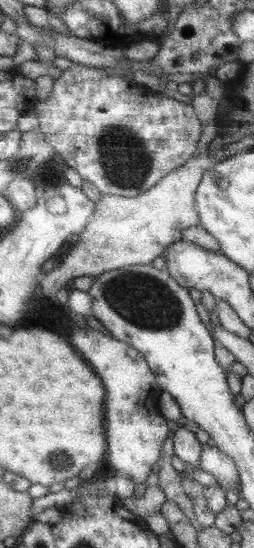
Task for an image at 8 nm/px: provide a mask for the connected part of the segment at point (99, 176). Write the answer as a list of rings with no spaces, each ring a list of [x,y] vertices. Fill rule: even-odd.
[[[74,63],[67,69],[62,70],[58,78],[53,79],[53,85],[48,97],[44,100],[38,100],[31,110],[36,113],[39,124],[38,128],[44,134],[47,143],[53,146],[55,152],[60,154],[68,167],[73,168],[77,172],[81,180],[86,180],[86,182],[94,185],[94,188],[99,190],[99,194],[116,194],[118,196],[133,197],[148,190],[148,187],[156,185],[156,182],[159,182],[168,172],[174,170],[177,166],[183,165],[194,154],[196,142],[198,142],[201,134],[200,121],[193,111],[190,102],[180,102],[174,98],[155,92],[141,83],[136,83],[132,75],[128,75],[127,77],[107,75],[101,69],[87,67],[78,63]]]

